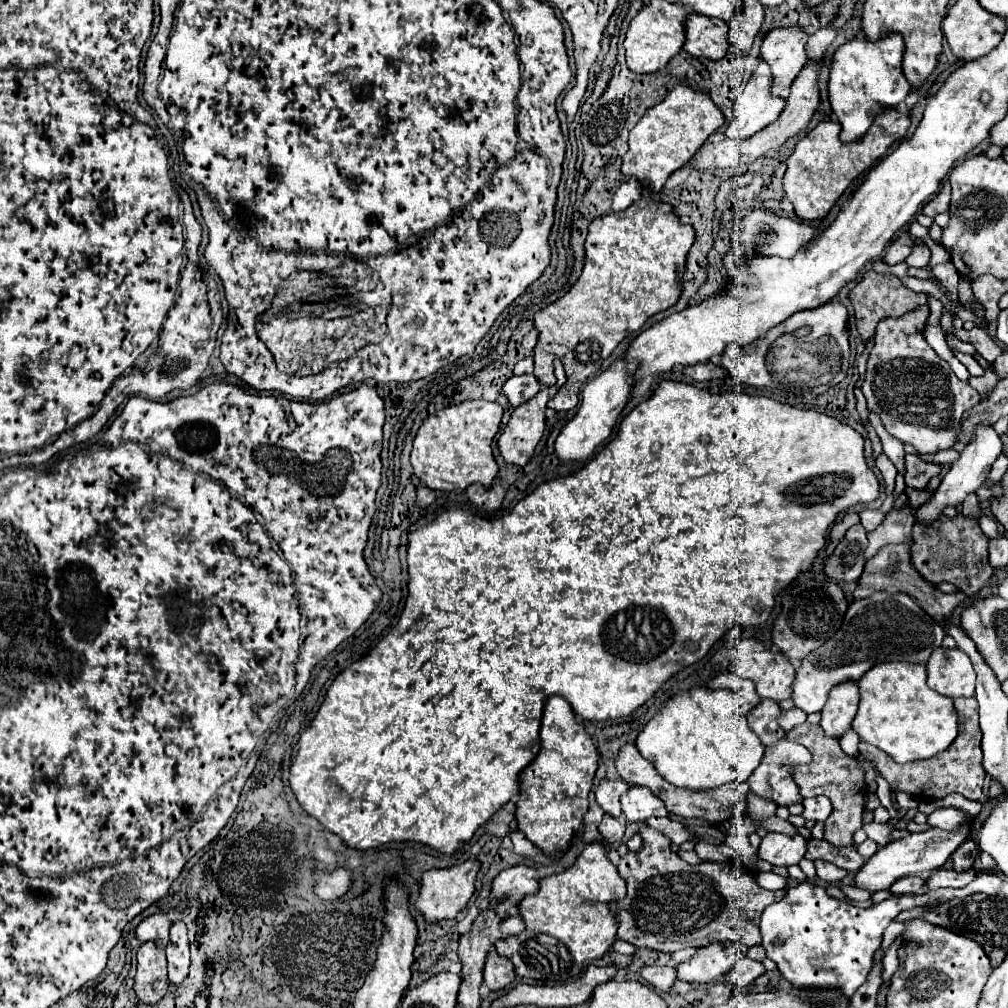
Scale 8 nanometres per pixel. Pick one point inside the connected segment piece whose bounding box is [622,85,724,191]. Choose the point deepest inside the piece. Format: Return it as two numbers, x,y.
669,134

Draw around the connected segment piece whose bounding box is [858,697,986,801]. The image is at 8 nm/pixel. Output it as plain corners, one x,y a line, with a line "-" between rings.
960,697
960,699
954,699
954,705
956,705
956,711
958,711
960,733
954,739
954,743
942,755
936,755
932,759
924,759
924,761
918,761
918,763
900,765
890,755
876,749
874,745
860,743
858,749
864,757
868,757
870,761
876,763
882,777
896,791
904,791
912,797
930,797
930,799
942,799
950,793
960,793
966,799
978,801
982,797
982,783
984,783
984,775
986,775
984,767
982,767
982,749
980,749
982,731
980,731
980,725
978,725
978,703
976,703
974,697
970,697
970,699

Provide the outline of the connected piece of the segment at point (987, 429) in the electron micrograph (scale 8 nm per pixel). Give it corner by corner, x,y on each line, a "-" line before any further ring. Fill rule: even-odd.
976,425
972,441
962,449
960,457
952,463
950,471
942,479
942,485
934,491
934,497
928,503
924,503
922,507
918,507
916,519
922,523
932,523
934,519
938,519
942,515
944,507
948,507
948,505
954,507
954,505
962,503
968,493
974,493
986,481
986,475
1000,453
1002,453
1002,441
1000,441
998,433
994,431
994,427
992,425

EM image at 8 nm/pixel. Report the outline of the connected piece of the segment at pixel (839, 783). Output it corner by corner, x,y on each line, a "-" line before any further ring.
804,721
798,727
794,727
792,731
788,731
786,739
804,745
812,753
812,761
808,765
798,765
792,769
792,777
800,789
800,795
804,799
826,795
832,801
834,809
832,809
828,821
824,821
824,839
828,843
832,843
834,847
852,845
854,831
862,827
864,795
866,795
864,769
860,767
860,763
854,757
850,757
842,751
836,737
828,737
820,725
812,725
812,723

